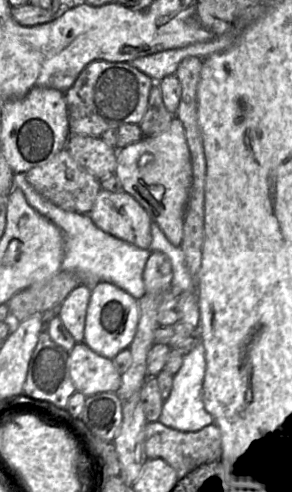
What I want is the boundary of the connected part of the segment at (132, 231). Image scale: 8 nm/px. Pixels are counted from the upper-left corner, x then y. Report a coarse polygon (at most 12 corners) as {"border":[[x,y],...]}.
{"border":[[101,189],[89,217],[150,250],[151,218],[124,190]]}

